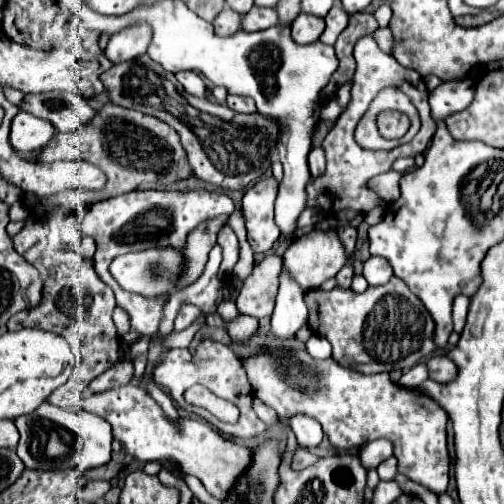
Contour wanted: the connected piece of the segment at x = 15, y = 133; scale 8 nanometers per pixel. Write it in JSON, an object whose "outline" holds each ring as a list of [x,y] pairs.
{"outline":[[[18,112],[10,126],[10,144],[18,152],[34,152],[44,148],[54,136],[54,126],[28,112]]]}

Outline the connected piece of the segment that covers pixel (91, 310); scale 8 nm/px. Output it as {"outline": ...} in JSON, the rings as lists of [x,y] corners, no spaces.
{"outline":[[[60,250],[52,252],[42,258],[42,262],[82,262],[78,270],[72,268],[50,268],[50,276],[44,282],[44,292],[42,292],[42,302],[38,306],[26,308],[12,316],[8,320],[8,330],[20,330],[20,328],[40,328],[54,332],[62,338],[66,338],[72,346],[72,352],[78,358],[78,366],[74,376],[60,386],[54,394],[50,394],[48,402],[60,408],[70,408],[78,410],[82,392],[86,386],[106,372],[110,366],[116,366],[120,360],[120,334],[112,322],[110,312],[114,310],[114,292],[98,278],[94,272],[94,266],[90,260],[80,260],[74,252],[70,250]]]}

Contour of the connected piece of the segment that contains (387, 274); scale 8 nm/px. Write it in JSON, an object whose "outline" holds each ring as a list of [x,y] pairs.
{"outline":[[[370,256],[364,262],[364,278],[368,280],[370,286],[378,286],[378,284],[386,284],[392,278],[392,266],[388,264],[386,258],[382,256]]]}

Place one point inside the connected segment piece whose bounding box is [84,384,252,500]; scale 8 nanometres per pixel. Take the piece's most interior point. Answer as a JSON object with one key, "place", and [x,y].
{"place":[143,429]}

